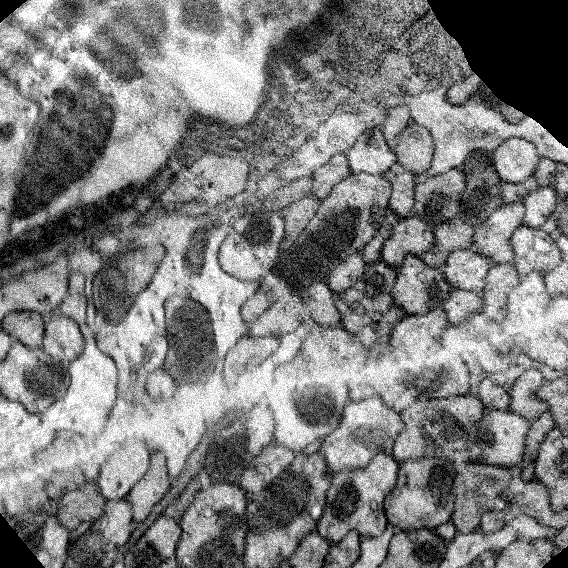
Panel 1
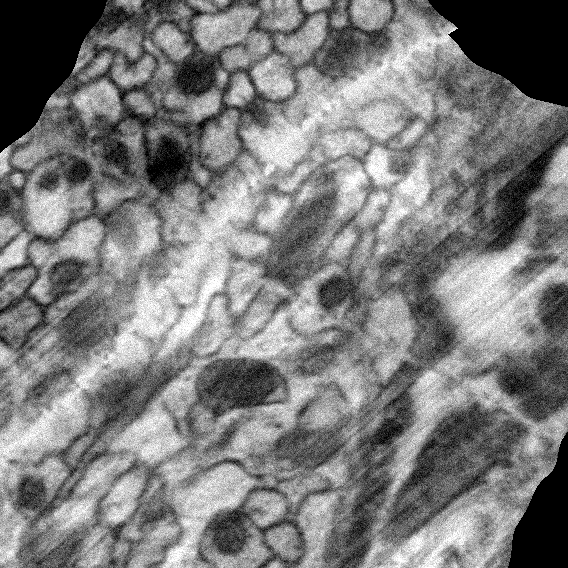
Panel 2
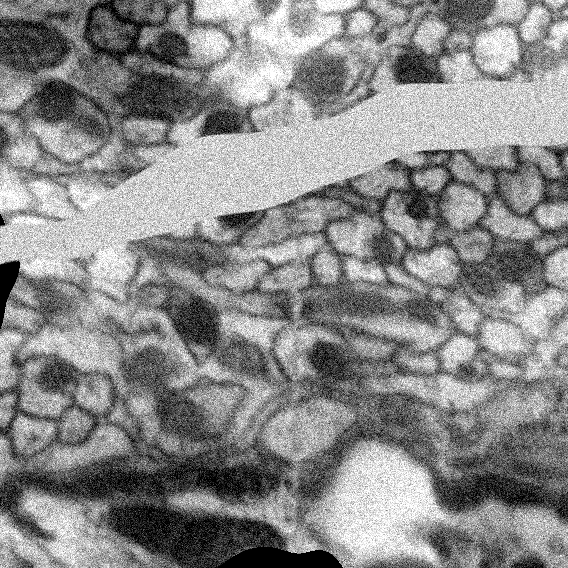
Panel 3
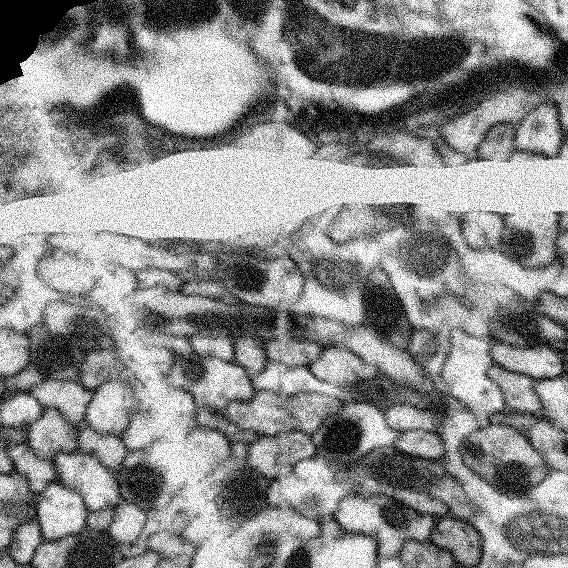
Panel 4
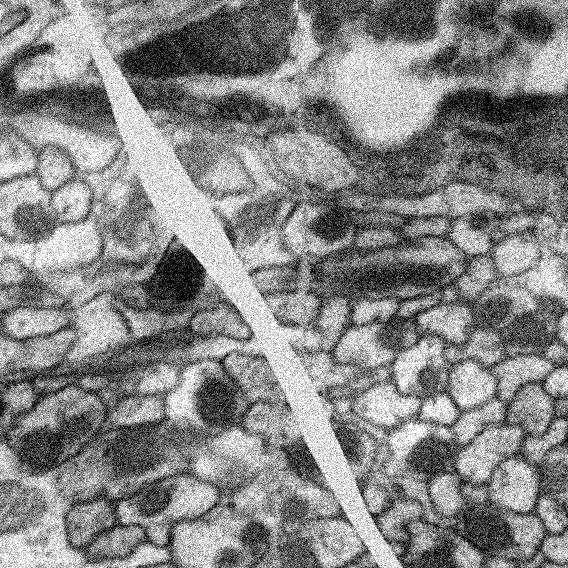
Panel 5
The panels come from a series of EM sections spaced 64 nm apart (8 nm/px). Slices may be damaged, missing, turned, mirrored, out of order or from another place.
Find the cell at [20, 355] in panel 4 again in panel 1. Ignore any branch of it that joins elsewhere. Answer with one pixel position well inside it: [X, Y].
[516, 159]

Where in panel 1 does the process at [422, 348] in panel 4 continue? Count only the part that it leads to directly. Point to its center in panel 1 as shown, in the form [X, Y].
[161, 384]

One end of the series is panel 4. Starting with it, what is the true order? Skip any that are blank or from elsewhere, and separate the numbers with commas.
4, 3, 5, 2, 1

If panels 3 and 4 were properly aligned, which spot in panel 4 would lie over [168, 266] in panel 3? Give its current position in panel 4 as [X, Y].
[413, 375]

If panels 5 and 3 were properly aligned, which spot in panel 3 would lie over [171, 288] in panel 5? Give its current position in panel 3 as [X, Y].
[186, 307]

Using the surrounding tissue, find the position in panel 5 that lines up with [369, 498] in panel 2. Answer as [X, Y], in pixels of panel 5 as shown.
[160, 97]

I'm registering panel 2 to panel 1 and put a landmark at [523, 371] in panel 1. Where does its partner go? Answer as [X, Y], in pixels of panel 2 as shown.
[157, 72]

